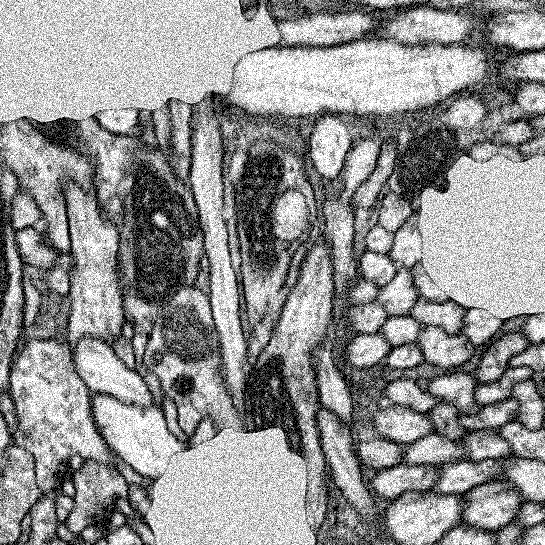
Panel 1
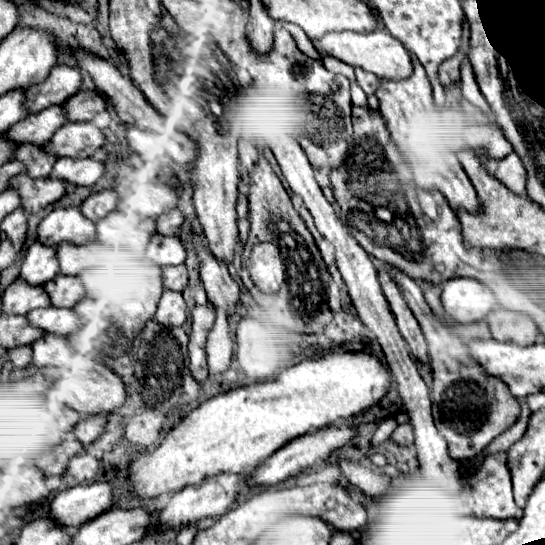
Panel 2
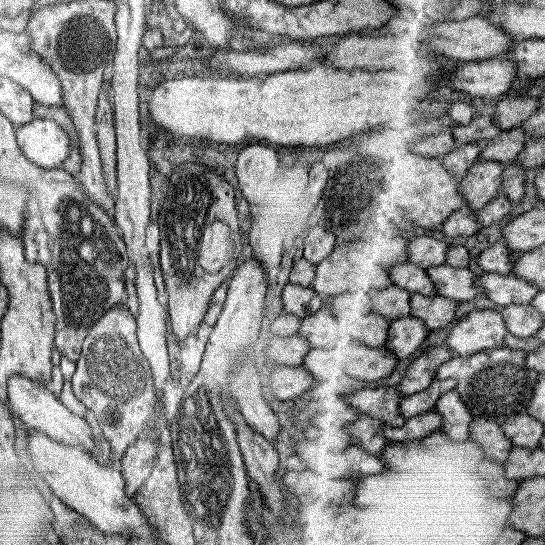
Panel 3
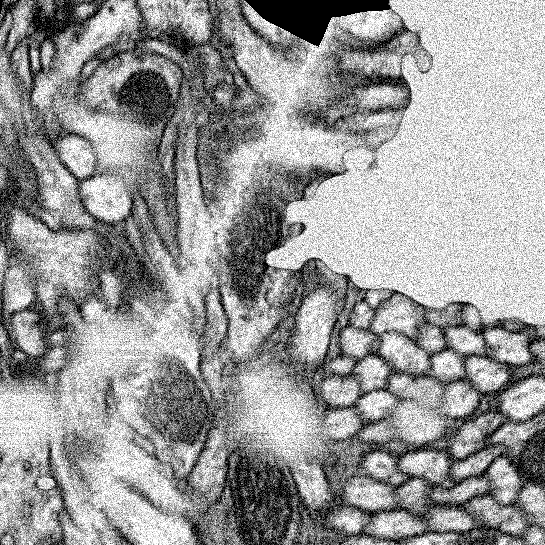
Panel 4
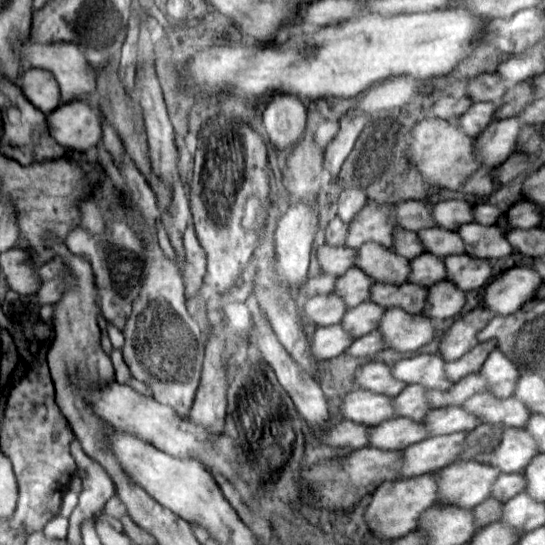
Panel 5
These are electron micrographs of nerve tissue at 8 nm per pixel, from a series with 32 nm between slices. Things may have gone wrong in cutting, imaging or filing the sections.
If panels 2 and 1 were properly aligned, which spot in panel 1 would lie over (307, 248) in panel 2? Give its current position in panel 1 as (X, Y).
(244, 218)

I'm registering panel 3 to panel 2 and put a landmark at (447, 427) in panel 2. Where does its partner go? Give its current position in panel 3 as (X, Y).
(106, 31)

